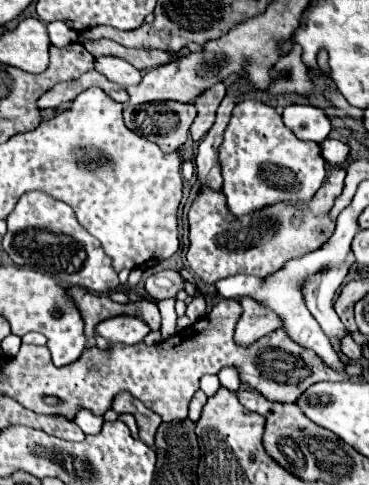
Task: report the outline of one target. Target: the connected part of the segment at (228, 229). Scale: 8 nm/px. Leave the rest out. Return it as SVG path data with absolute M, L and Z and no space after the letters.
M333 166L329 170L329 176L325 180L325 184L315 192L315 196L309 200L309 204L273 204L273 208L261 208L261 212L255 214L279 214L279 222L275 224L275 228L269 228L271 224L265 224L265 218L261 218L261 222L253 222L251 216L233 216L225 204L225 194L221 190L211 190L207 186L201 186L195 202L191 204L189 210L189 252L187 252L187 262L191 266L191 270L203 280L203 282L217 282L219 278L225 276L233 276L233 274L253 274L253 276L269 276L277 270L281 270L281 266L285 266L289 260L293 258L301 258L317 248L321 248L335 230L335 222L329 218L329 210L333 208L335 198L341 194L343 190L343 180L345 180L345 168L341 166Z

